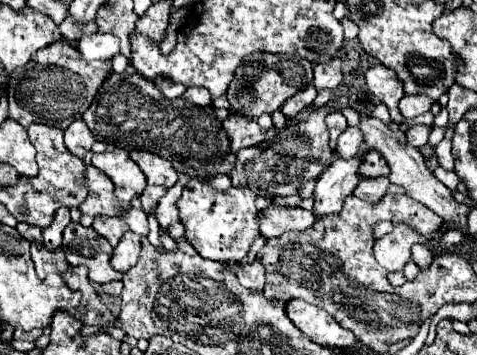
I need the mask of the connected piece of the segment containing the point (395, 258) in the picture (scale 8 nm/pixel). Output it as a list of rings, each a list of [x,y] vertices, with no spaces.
[[[395,225],[393,233],[375,241],[375,259],[387,271],[403,271],[405,263],[411,259],[411,245],[425,243],[431,237],[435,237],[435,233],[421,235],[407,225]]]

